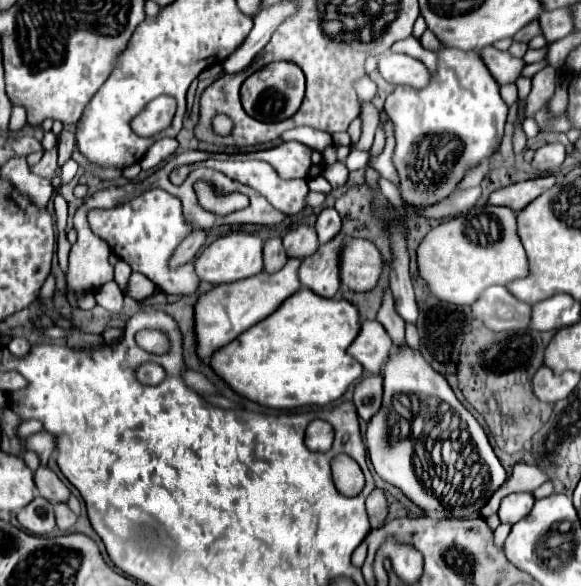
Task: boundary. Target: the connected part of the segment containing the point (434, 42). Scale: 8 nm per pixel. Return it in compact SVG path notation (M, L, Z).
M425 30L425 34L419 38L419 42L421 42L421 46L423 46L423 48L433 50L433 52L437 52L437 50L441 48L441 42L439 42L439 40L437 40L437 36L435 36L433 32L429 32L429 30Z

